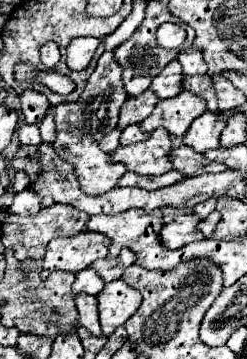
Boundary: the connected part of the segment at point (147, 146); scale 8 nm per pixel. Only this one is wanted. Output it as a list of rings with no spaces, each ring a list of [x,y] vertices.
[[[159,128],[149,136],[149,140],[131,146],[119,146],[119,150],[115,150],[111,160],[123,162],[127,170],[133,170],[137,174],[153,174],[153,176],[165,174],[173,170],[169,132]]]

